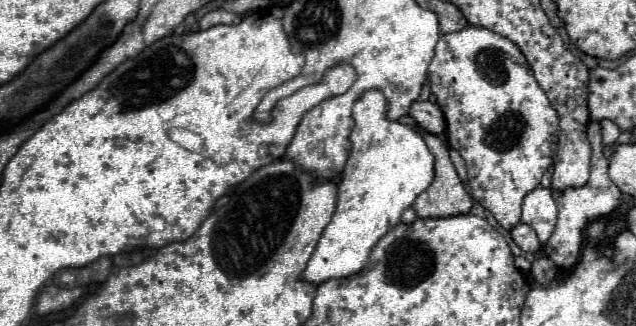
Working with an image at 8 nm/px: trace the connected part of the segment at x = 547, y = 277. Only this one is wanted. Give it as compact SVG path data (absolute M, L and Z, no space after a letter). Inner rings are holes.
M541 257L541 259L533 261L531 273L533 273L533 277L535 277L537 283L549 285L555 279L555 275L557 275L557 267L555 267L555 263L549 257Z

